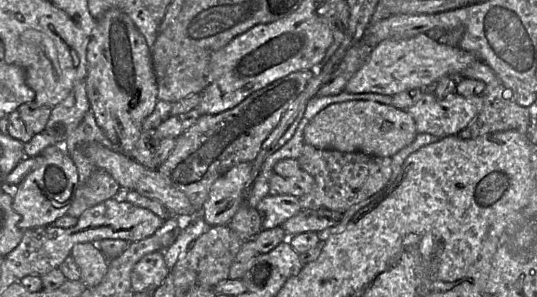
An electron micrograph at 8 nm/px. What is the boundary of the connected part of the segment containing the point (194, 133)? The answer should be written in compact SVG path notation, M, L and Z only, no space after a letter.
M316 70L293 72L252 93L232 109L219 114L202 115L176 139L168 158L157 170L170 186L183 192L200 213L213 183L219 177L239 163L256 159L263 142L305 90Z

